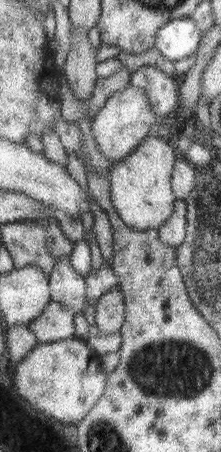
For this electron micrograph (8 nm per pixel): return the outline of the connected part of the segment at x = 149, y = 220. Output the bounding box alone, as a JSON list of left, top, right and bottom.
[109,133,180,231]

